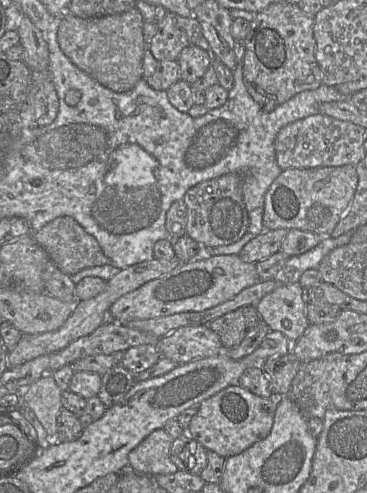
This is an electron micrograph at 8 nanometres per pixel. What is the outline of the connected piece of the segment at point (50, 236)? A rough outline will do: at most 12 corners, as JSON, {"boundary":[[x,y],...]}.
{"boundary":[[72,217],[31,233],[68,276],[110,262]]}

